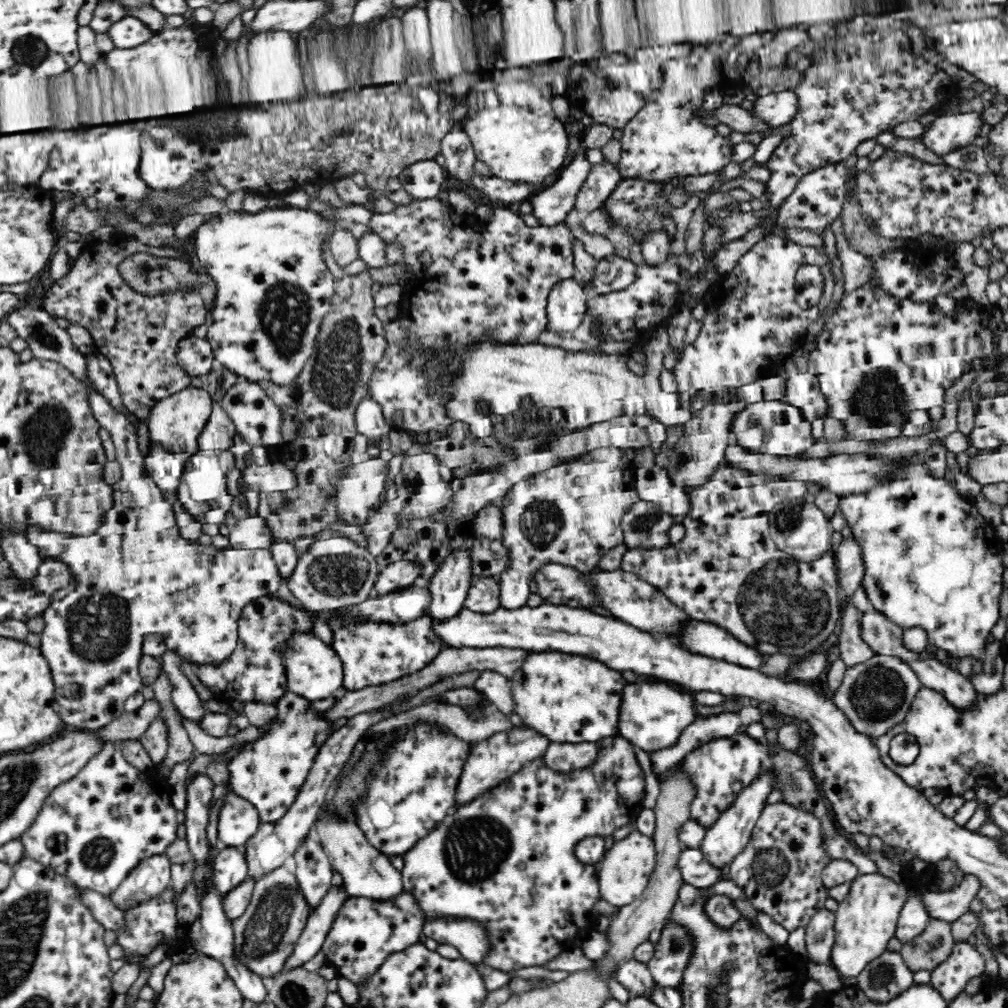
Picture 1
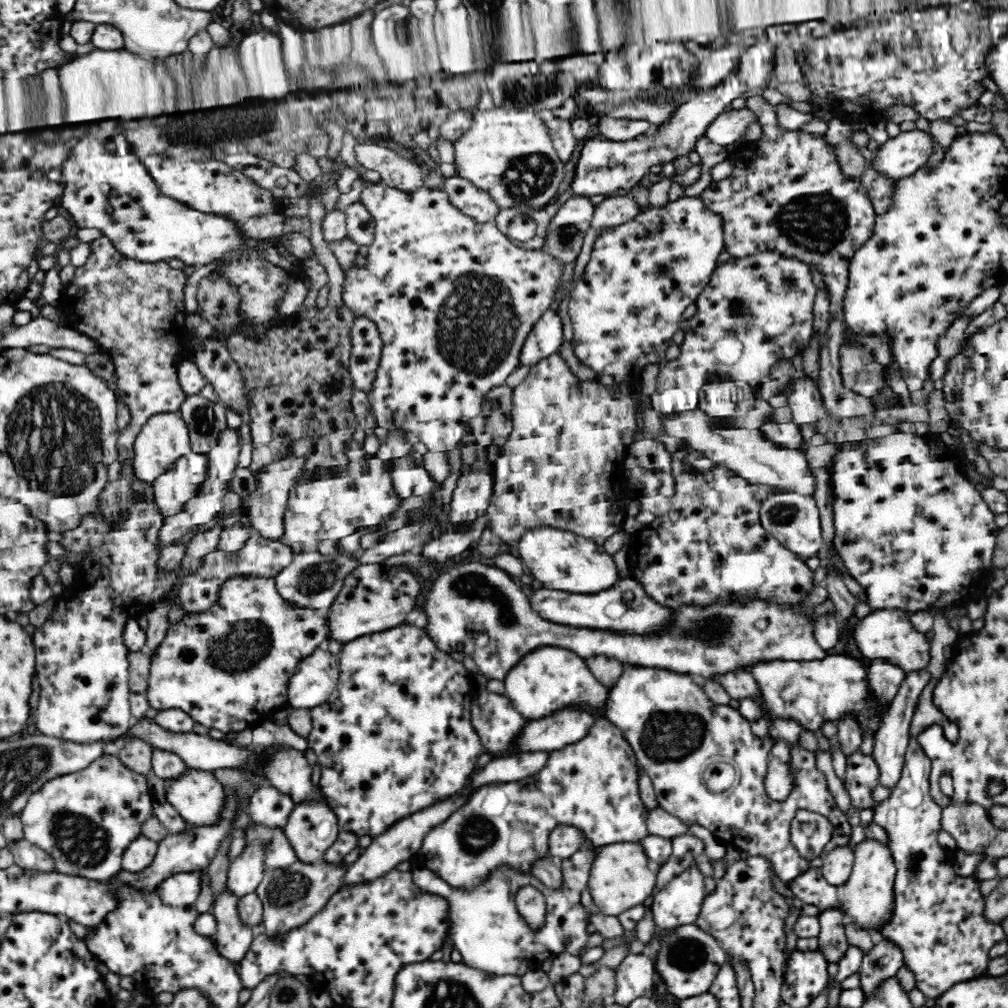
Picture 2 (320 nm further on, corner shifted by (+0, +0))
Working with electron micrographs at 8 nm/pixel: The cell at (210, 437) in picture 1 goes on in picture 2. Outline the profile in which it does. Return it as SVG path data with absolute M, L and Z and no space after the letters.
M195 394L184 399L179 411L187 423L191 450L207 455L218 444L220 432L228 428L224 404Z

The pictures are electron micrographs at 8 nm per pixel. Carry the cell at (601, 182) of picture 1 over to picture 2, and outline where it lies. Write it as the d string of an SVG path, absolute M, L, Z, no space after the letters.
M571 197L564 202L551 218L541 250L555 256L563 265L574 263L588 228L595 206L588 197Z

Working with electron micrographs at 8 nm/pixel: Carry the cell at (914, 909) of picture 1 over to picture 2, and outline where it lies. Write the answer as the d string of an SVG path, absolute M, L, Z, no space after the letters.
M882 939L873 944L870 951L863 955L858 975L864 998L873 997L884 981L896 977L904 966L902 951L894 943Z

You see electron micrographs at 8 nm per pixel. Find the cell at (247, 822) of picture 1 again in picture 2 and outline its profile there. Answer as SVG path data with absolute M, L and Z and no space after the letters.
M186 766L186 770L178 778L164 780L164 798L172 805L180 816L194 825L214 825L222 816L226 798L224 798L224 785L216 779L213 771L198 770Z

